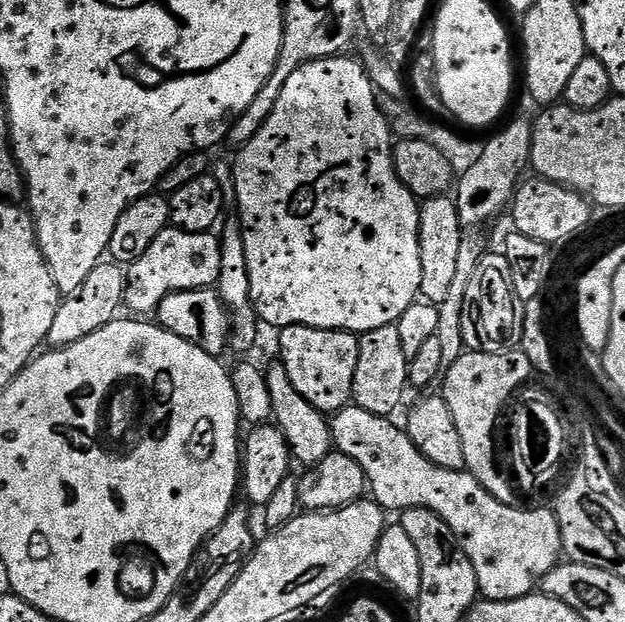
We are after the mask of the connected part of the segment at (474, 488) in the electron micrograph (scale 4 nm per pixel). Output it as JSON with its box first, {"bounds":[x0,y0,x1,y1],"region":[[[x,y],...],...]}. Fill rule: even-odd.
{"bounds":[330,404,564,601],"region":[[[353,404],[345,406],[330,418],[330,430],[334,433],[337,453],[347,454],[349,458],[356,460],[356,464],[360,464],[360,468],[364,468],[366,484],[373,501],[386,512],[401,512],[412,508],[428,508],[436,512],[436,516],[440,516],[440,520],[444,520],[444,524],[452,528],[452,532],[458,537],[460,548],[468,556],[472,568],[476,568],[478,592],[485,601],[516,600],[525,594],[535,593],[542,577],[553,566],[559,565],[563,557],[561,554],[564,554],[559,515],[546,508],[521,510],[505,506],[496,496],[489,494],[465,469],[437,466],[435,462],[428,460],[428,456],[424,456],[420,448],[416,448],[405,429],[399,423],[397,426],[390,421],[394,420],[373,414]]]}

